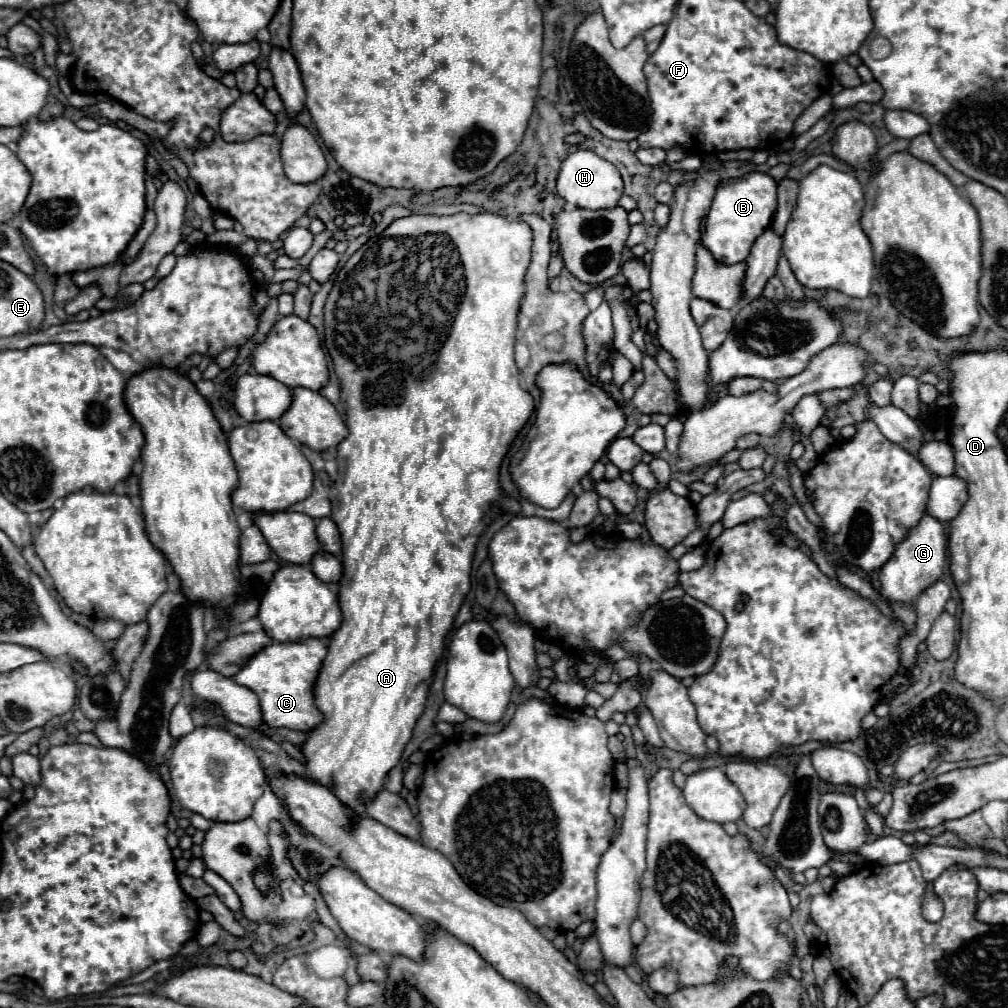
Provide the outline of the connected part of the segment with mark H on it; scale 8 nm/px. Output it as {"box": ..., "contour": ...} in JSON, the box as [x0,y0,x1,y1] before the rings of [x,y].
{"box":[557,150,623,210],"contour":[[[577,150],[569,154],[561,164],[561,170],[557,176],[557,192],[573,206],[587,208],[587,210],[603,210],[603,208],[617,206],[623,194],[623,182],[621,182],[621,174],[611,162],[599,158],[591,150]]]}

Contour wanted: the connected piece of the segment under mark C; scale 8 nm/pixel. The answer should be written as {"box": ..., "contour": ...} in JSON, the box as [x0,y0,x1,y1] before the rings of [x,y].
{"box":[235,638,327,732],"contour":[[[307,638],[301,642],[271,642],[247,660],[247,664],[235,674],[235,682],[247,686],[259,696],[263,722],[275,728],[309,732],[323,720],[321,712],[313,704],[313,684],[325,654],[327,646],[319,638]]]}

